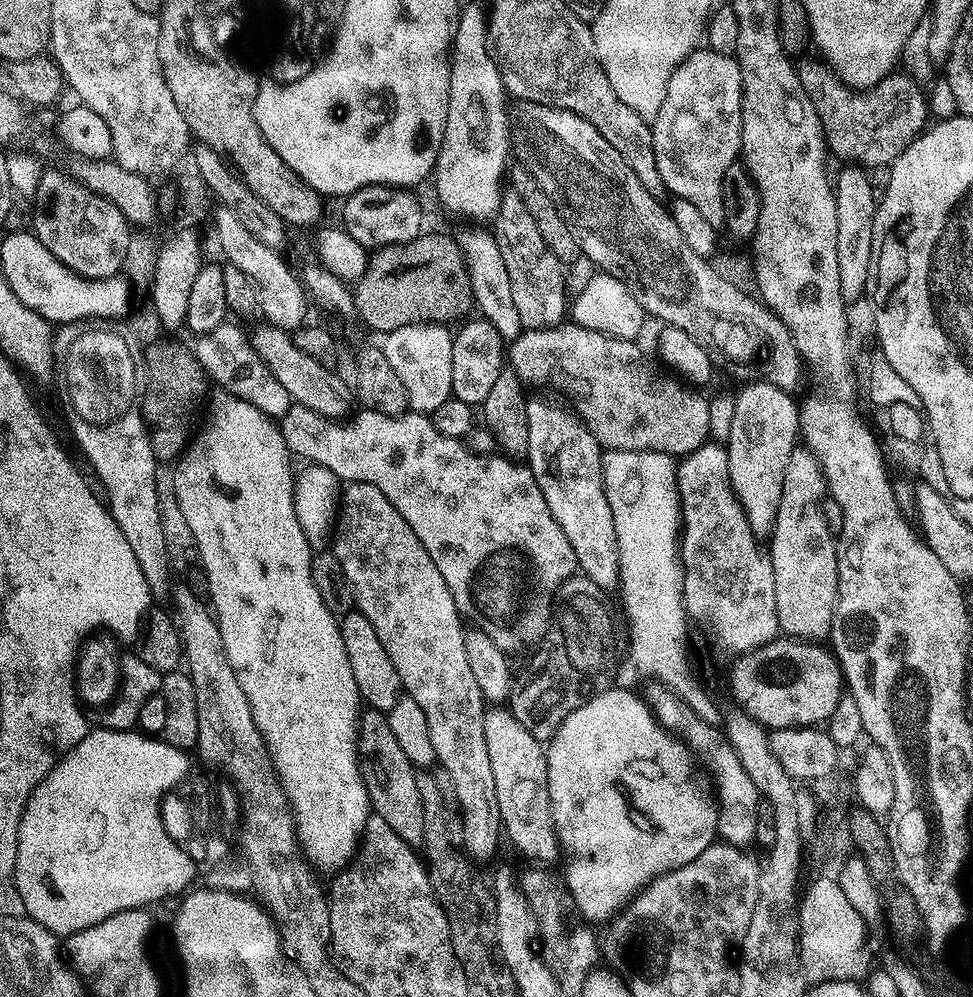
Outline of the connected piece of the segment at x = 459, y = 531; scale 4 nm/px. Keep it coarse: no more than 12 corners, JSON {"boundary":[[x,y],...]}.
{"boundary":[[293,403],[293,457],[406,518],[505,654],[577,575],[527,463],[431,415]]}

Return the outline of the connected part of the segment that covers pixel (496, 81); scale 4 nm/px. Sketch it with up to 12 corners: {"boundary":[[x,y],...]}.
{"boundary":[[485,5],[452,34],[436,159],[448,212],[491,221],[512,151]]}

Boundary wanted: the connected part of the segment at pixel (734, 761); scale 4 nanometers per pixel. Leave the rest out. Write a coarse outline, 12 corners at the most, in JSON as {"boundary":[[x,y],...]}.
{"boundary":[[672,692],[650,707],[704,755],[725,844],[751,845],[762,797],[723,731]]}

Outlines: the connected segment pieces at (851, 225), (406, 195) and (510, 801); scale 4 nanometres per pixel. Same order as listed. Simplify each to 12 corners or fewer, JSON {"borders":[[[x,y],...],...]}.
{"borders":[[[859,163],[834,176],[845,301],[872,278],[878,192]],[[371,184],[343,201],[344,232],[369,250],[422,234],[411,191]],[[508,710],[484,714],[506,840],[561,859],[548,753]]]}

